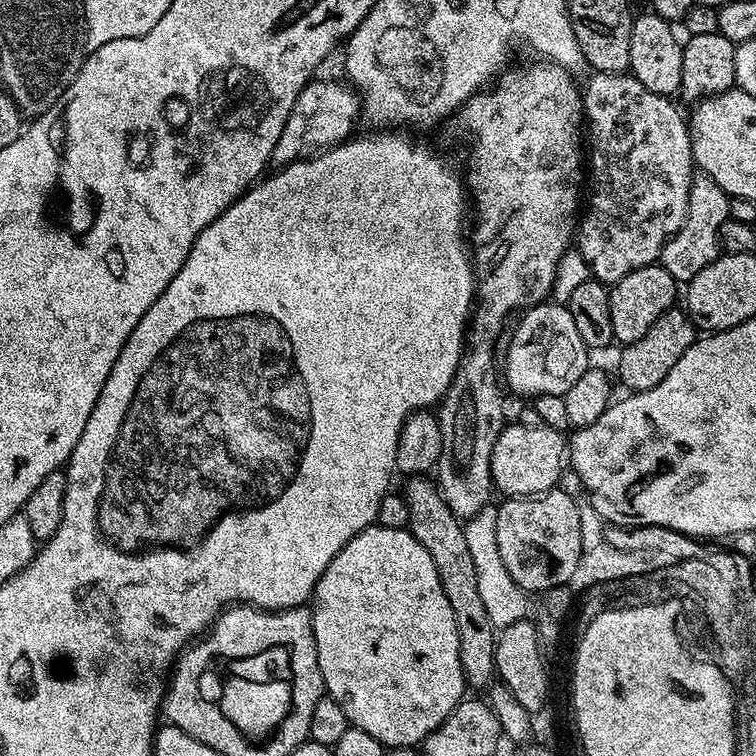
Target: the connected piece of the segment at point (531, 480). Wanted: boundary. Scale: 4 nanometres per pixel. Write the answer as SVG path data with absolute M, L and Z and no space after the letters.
M519 422L505 423L504 429L498 434L498 442L494 442L494 450L490 454L490 470L492 486L501 497L515 498L518 496L540 496L550 492L561 483L560 471L566 468L566 440L560 437L556 428L547 423L542 426L522 426Z

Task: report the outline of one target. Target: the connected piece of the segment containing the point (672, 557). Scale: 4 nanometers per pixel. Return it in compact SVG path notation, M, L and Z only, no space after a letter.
M599 518L582 519L582 554L570 581L573 593L583 593L585 588L603 580L621 580L630 574L646 574L674 562L698 560L703 555L701 541L684 532L662 526L617 526Z

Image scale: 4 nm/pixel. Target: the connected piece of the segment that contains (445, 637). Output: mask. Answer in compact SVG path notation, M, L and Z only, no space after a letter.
M373 526L362 530L326 566L322 578L316 583L316 590L310 600L312 625L314 626L314 642L318 654L318 666L324 679L324 687L327 695L335 698L342 706L349 725L353 728L366 730L370 738L378 738L378 742L385 749L410 748L423 745L424 739L431 732L435 732L438 726L448 715L456 709L461 700L465 699L466 681L462 662L458 654L458 626L454 626L454 610L450 610L450 602L442 591L442 582L438 582L438 570L434 566L434 558L430 558L426 546L418 542L407 528L381 528Z

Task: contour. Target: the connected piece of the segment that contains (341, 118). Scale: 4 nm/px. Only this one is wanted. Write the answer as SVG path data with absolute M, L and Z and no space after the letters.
M320 79L309 80L302 94L294 98L294 107L290 110L286 125L282 128L281 137L278 138L278 143L271 152L270 162L275 167L281 168L296 160L335 147L353 133L352 128L356 118L358 120L361 115L360 98L356 95L355 88L347 83L339 84L336 80Z

